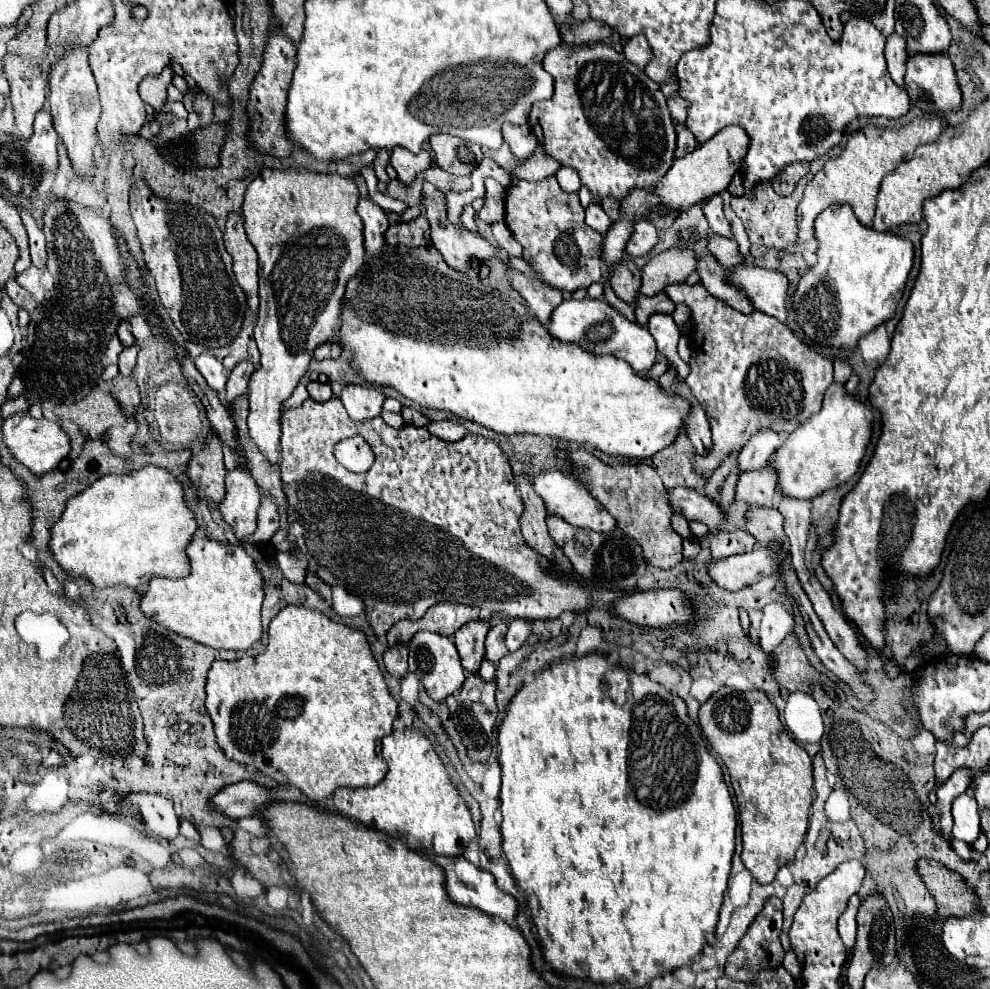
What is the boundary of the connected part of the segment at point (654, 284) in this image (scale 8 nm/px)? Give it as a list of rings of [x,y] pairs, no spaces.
[[[667,249],[659,255],[653,255],[641,271],[641,293],[657,295],[671,283],[681,283],[689,273],[695,271],[695,255],[687,255],[687,251]]]

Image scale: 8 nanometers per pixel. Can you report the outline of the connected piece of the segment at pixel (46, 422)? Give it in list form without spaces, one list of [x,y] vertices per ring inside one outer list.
[[[17,411],[3,423],[3,433],[5,433],[5,445],[11,449],[11,453],[25,465],[29,467],[35,475],[43,475],[59,465],[61,459],[65,459],[71,451],[71,443],[67,433],[61,429],[59,421],[53,419],[33,419],[29,411]]]

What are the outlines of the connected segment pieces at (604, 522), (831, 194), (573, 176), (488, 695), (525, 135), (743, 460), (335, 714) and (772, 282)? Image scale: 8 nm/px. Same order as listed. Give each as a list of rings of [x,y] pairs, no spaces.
[[[547,469],[543,473],[539,473],[535,479],[535,491],[537,495],[543,497],[545,507],[549,513],[557,513],[563,519],[567,519],[567,523],[575,525],[575,527],[587,527],[599,533],[607,533],[613,531],[617,521],[603,509],[603,505],[587,491],[587,487],[583,483],[579,483],[577,475],[571,475],[569,471],[561,471],[561,469]]]
[[[915,117],[911,123],[903,127],[877,127],[873,123],[867,123],[863,129],[849,135],[847,145],[843,147],[841,155],[835,159],[829,159],[819,173],[813,175],[813,179],[805,187],[805,195],[797,207],[797,223],[799,223],[799,243],[811,239],[815,235],[813,221],[815,217],[827,209],[833,203],[849,203],[857,215],[857,219],[863,225],[873,223],[875,215],[875,199],[881,187],[883,175],[891,173],[903,159],[911,159],[915,149],[923,143],[931,143],[937,139],[937,135],[943,129],[943,117]]]
[[[559,167],[557,173],[555,173],[555,177],[557,177],[561,189],[567,191],[567,193],[577,193],[577,191],[581,189],[579,175],[577,175],[577,171],[571,169],[571,167]]]
[[[465,673],[463,687],[447,697],[447,705],[451,709],[451,717],[463,737],[463,743],[467,745],[467,753],[475,761],[487,761],[491,753],[491,741],[493,741],[493,725],[497,717],[497,703],[495,703],[495,679],[485,681],[479,673]]]
[[[505,125],[503,137],[517,161],[525,161],[537,149],[537,139],[529,125]]]
[[[759,429],[757,433],[753,433],[739,453],[741,471],[763,467],[767,459],[783,445],[783,437],[785,435],[771,429]]]
[[[303,605],[283,607],[273,617],[273,621],[269,625],[269,643],[267,643],[267,649],[263,653],[259,653],[257,657],[245,655],[237,661],[215,661],[211,671],[209,671],[209,677],[207,677],[205,705],[207,705],[207,711],[213,719],[215,735],[219,737],[219,747],[223,747],[223,751],[229,759],[233,759],[237,763],[243,763],[243,765],[253,765],[257,771],[269,775],[279,785],[293,783],[313,803],[319,803],[319,801],[327,799],[329,795],[333,795],[333,791],[337,787],[373,787],[387,773],[387,763],[381,755],[381,739],[393,731],[393,721],[397,717],[397,701],[393,699],[393,695],[389,693],[389,689],[385,685],[385,673],[377,665],[377,661],[375,661],[375,657],[369,649],[365,633],[359,631],[359,629],[347,627],[343,623],[335,623],[333,619],[329,619],[327,615],[323,615],[317,609],[307,609]]]
[[[743,265],[729,271],[731,283],[739,283],[747,295],[751,295],[751,301],[755,303],[755,309],[779,319],[783,325],[787,325],[787,291],[789,291],[789,279],[779,271],[769,271],[763,267]]]

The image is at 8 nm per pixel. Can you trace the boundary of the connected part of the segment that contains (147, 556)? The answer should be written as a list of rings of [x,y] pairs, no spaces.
[[[145,465],[123,475],[103,475],[85,491],[71,497],[67,501],[63,517],[53,525],[51,551],[69,575],[87,577],[97,589],[117,583],[141,589],[153,577],[179,579],[191,573],[185,547],[191,543],[197,527],[199,525],[193,511],[187,507],[183,485],[177,481],[177,477],[169,469]]]

